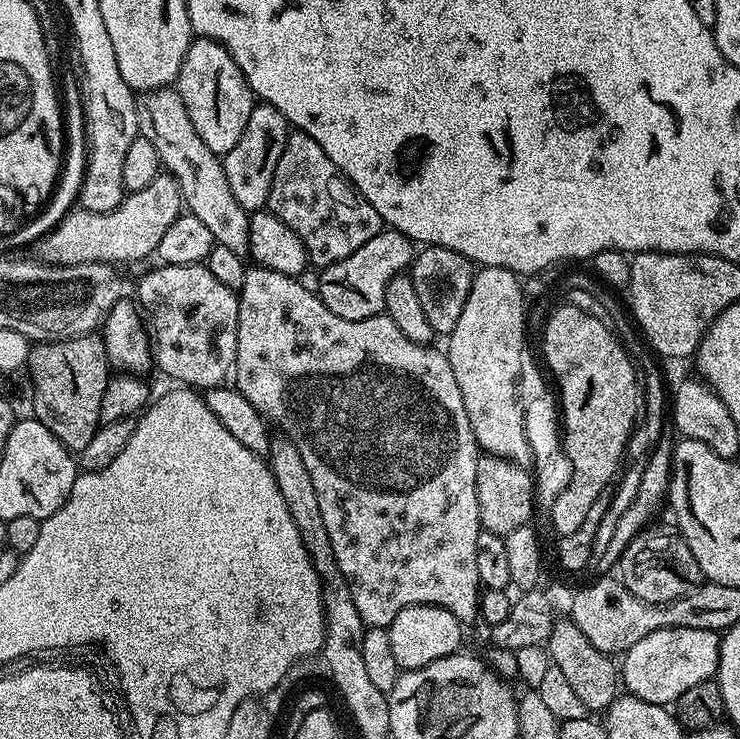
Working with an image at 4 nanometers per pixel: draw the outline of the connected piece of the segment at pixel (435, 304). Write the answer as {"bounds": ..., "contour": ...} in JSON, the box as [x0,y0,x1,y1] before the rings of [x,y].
{"bounds":[410,244,474,334],"contour":[[[430,244],[421,247],[412,257],[410,275],[414,290],[430,322],[433,333],[451,334],[462,318],[462,310],[470,298],[470,286],[474,275],[473,261],[467,260],[458,250],[450,250],[441,244]]]}

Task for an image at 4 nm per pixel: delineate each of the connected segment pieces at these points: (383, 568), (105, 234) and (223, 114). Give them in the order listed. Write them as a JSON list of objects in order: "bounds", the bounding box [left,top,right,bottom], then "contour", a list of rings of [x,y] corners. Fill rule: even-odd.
[{"bounds":[234,266,482,628],"contour":[[[259,266],[249,267],[244,284],[238,289],[240,305],[238,306],[234,387],[244,395],[246,402],[250,402],[250,406],[254,406],[254,410],[258,410],[258,414],[264,416],[269,425],[276,427],[277,424],[280,427],[277,429],[287,436],[290,442],[294,442],[294,446],[298,448],[298,454],[302,454],[302,463],[305,464],[306,470],[310,470],[310,479],[314,481],[314,490],[318,494],[318,506],[322,510],[322,522],[326,522],[326,534],[330,534],[330,546],[334,546],[334,558],[338,558],[338,570],[342,570],[342,574],[350,586],[350,594],[354,598],[354,606],[358,606],[358,614],[364,619],[367,627],[387,628],[388,625],[394,622],[394,618],[399,612],[406,610],[412,604],[433,604],[439,608],[450,610],[450,614],[454,614],[454,618],[458,618],[462,622],[468,622],[468,620],[472,619],[475,621],[480,614],[480,593],[482,591],[482,585],[478,578],[478,558],[474,555],[478,550],[478,534],[482,530],[480,519],[478,518],[478,490],[476,489],[476,471],[478,470],[478,458],[481,453],[477,449],[474,430],[470,426],[470,418],[466,414],[466,406],[462,402],[462,390],[458,390],[458,378],[454,378],[454,370],[450,366],[447,355],[441,349],[439,352],[436,346],[419,344],[410,338],[406,338],[406,334],[402,334],[402,330],[398,330],[398,326],[394,326],[394,322],[386,314],[362,318],[361,320],[338,318],[321,302],[319,295],[313,289],[311,292],[306,285],[300,283],[304,282],[301,282],[294,276],[278,274],[278,270],[270,270],[269,268],[261,268]]]},{"bounds":[39,174,182,266],"contour":[[[161,174],[146,186],[146,190],[127,193],[124,201],[112,212],[87,212],[77,207],[63,216],[43,239],[39,241],[39,255],[49,264],[111,264],[121,266],[127,260],[144,260],[155,253],[158,242],[162,242],[162,234],[170,227],[170,222],[182,215],[182,197],[180,187],[174,177]]]},{"bounds":[174,39,254,153],"contour":[[[193,39],[186,50],[186,58],[174,87],[180,93],[182,102],[186,102],[186,114],[190,114],[194,130],[198,130],[198,138],[202,138],[202,142],[206,142],[214,153],[234,150],[234,142],[238,142],[238,138],[242,138],[242,130],[246,130],[246,118],[250,118],[254,97],[252,87],[231,54],[213,41]]]}]

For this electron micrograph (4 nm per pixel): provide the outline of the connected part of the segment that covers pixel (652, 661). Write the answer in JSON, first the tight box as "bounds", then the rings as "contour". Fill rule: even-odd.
{"bounds":[622,628,720,706],"contour":[[[663,628],[646,634],[639,642],[634,642],[622,656],[622,684],[631,695],[642,698],[651,704],[665,706],[675,705],[679,696],[686,694],[690,686],[697,682],[713,679],[716,675],[716,667],[720,661],[720,636],[710,630],[698,630],[697,628]]]}

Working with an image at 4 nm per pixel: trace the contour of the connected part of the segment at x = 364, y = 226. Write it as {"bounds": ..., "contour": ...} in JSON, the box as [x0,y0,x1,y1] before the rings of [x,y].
{"bounds":[267,131,382,270],"contour":[[[289,131],[286,150],[274,166],[274,178],[270,186],[267,211],[286,222],[308,251],[309,265],[323,270],[342,258],[350,258],[358,246],[366,246],[370,238],[382,231],[378,210],[366,202],[366,198],[326,158],[326,150],[314,142],[305,132]]]}

